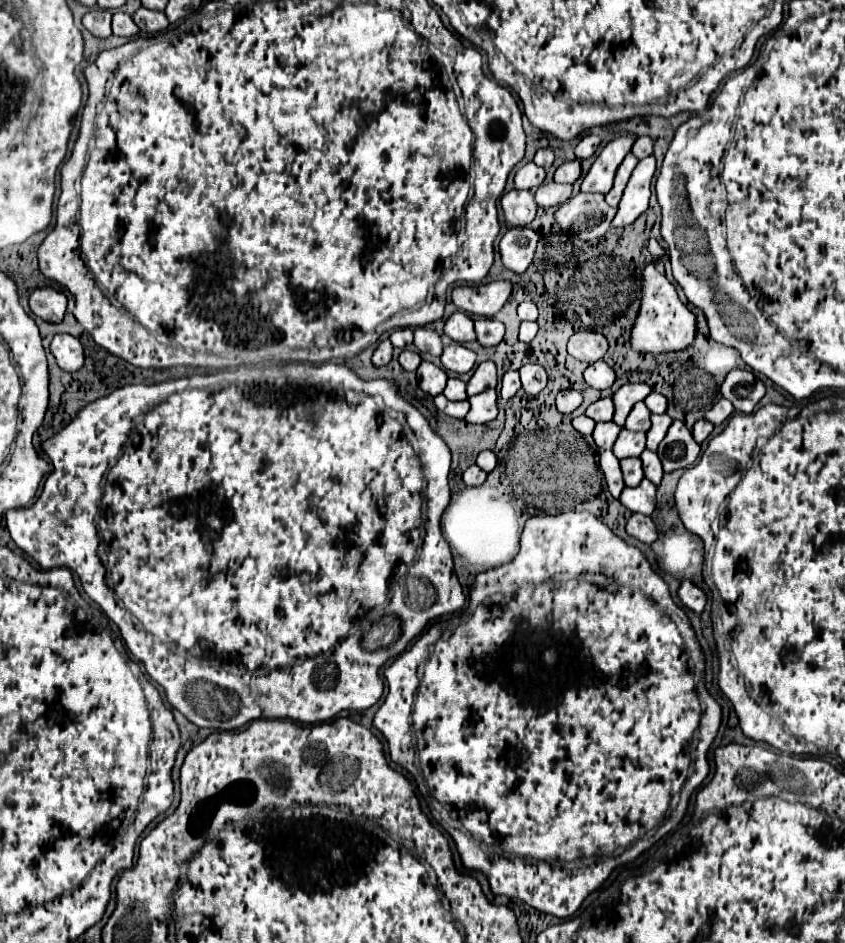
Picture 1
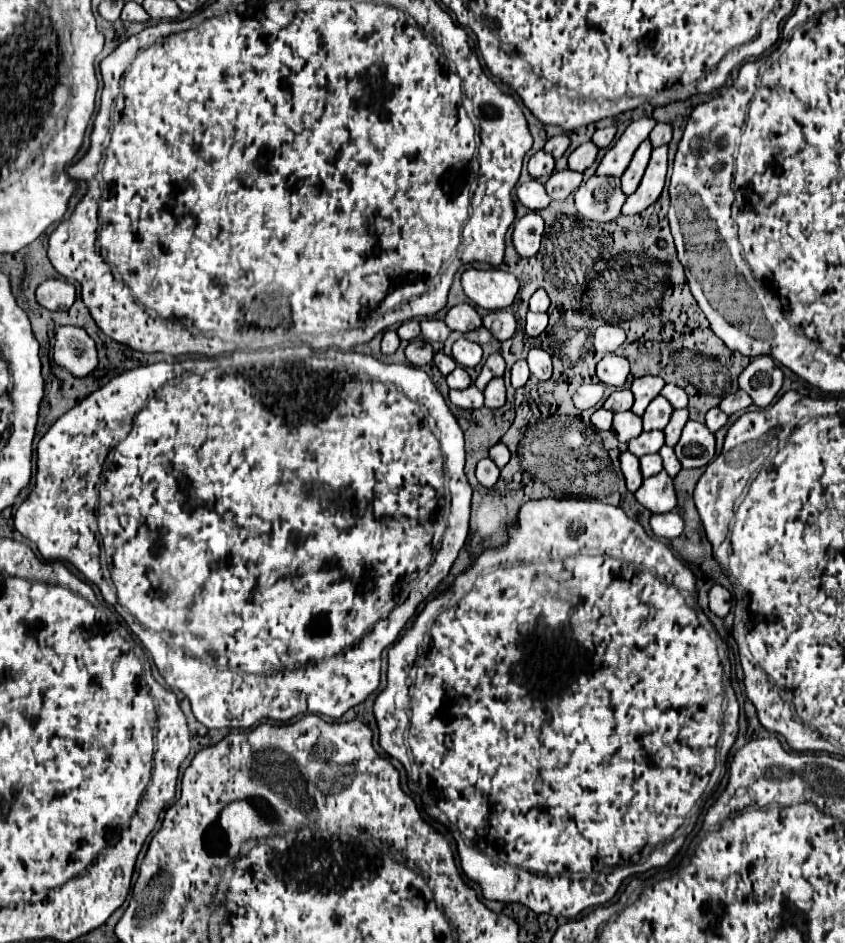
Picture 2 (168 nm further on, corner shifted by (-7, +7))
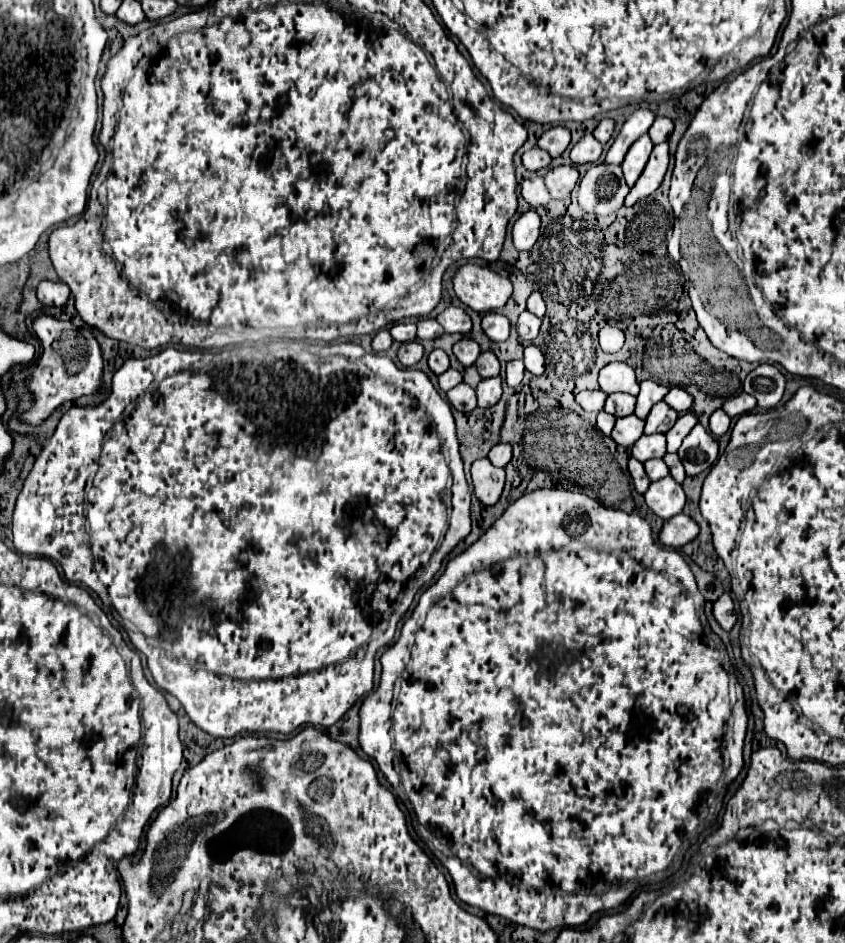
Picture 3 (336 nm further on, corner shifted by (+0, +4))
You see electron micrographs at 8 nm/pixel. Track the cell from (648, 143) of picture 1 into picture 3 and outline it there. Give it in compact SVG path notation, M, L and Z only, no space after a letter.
M657 116L657 120L653 122L653 126L649 130L649 136L651 136L653 144L661 144L661 142L669 140L671 132L673 132L673 120L665 118L665 116Z

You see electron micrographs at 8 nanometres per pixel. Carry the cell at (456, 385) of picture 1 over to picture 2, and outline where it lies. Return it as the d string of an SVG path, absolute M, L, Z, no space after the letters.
M456 367L448 377L446 377L446 383L450 389L466 389L472 385L472 379L470 375L466 373L464 367Z

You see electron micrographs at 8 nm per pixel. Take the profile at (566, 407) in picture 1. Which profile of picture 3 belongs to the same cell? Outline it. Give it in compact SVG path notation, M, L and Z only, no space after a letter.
M585 390L585 392L579 392L575 400L581 404L585 412L601 412L605 406L607 394L603 390Z

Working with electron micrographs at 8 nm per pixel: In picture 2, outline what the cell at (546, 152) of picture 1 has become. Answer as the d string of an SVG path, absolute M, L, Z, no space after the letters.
M558 135L558 137L548 139L548 143L544 145L544 151L550 153L554 159L560 159L564 155L564 151L568 149L568 145L570 145L570 139L566 135Z

